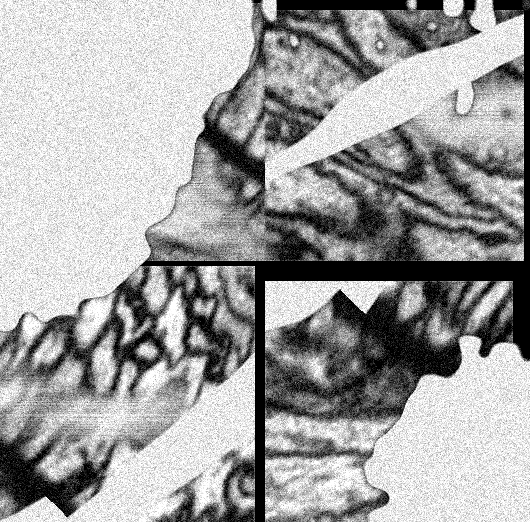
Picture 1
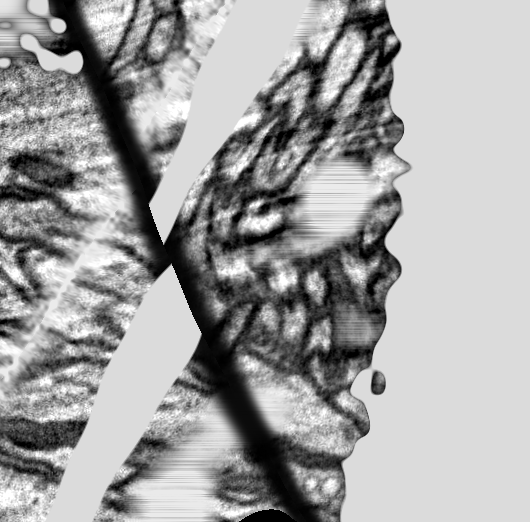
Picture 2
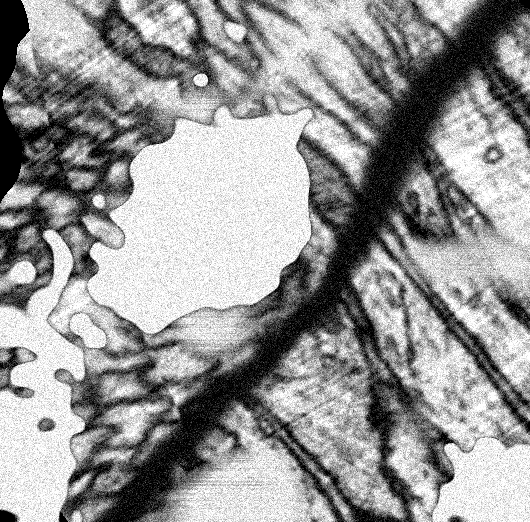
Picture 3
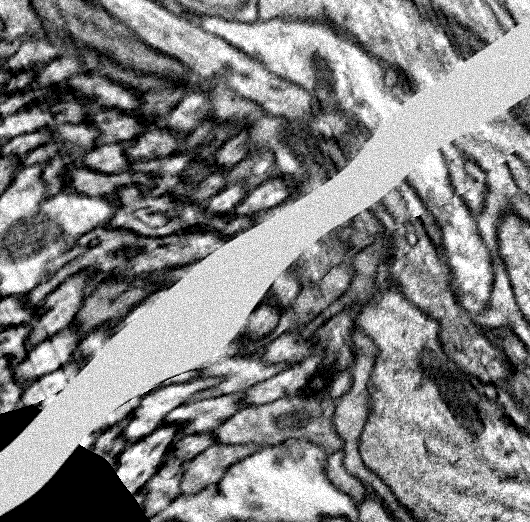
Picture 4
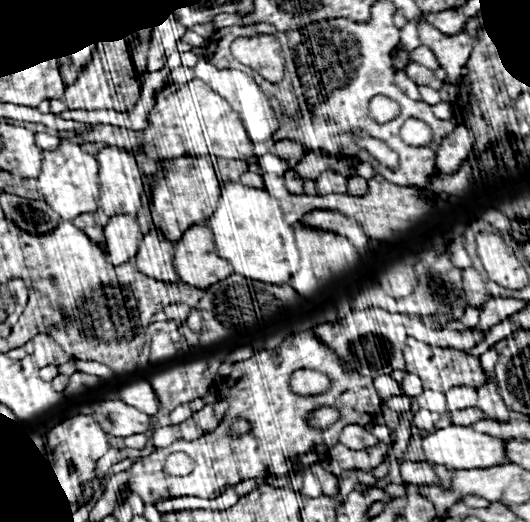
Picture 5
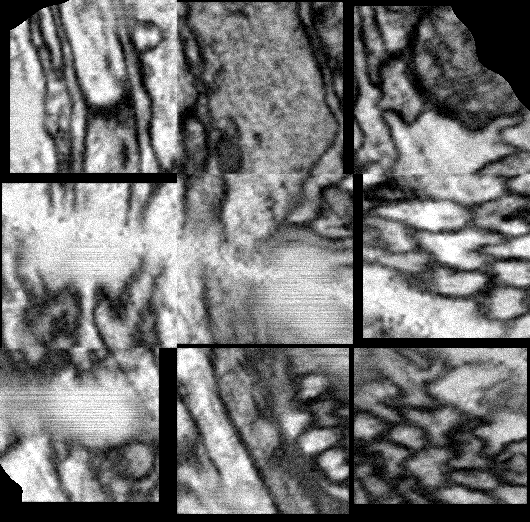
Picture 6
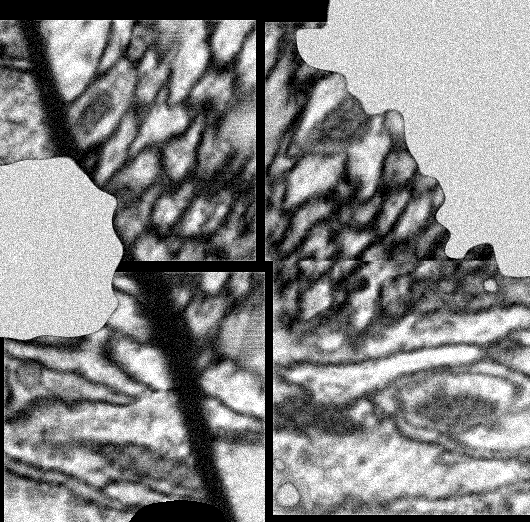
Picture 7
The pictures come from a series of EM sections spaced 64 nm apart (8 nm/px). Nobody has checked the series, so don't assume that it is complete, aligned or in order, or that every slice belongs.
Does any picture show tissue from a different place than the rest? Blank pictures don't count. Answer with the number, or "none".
5

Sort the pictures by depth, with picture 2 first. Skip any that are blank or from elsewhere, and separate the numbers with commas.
2, 7, 4, 1, 6, 3

